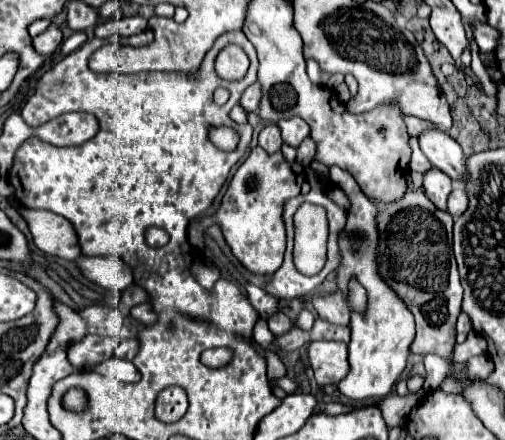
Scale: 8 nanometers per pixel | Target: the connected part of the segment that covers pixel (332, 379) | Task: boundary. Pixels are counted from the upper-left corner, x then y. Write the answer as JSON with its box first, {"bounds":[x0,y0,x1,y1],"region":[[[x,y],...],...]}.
{"bounds":[309,341,349,385],"region":[[[313,341],[309,345],[309,361],[315,371],[317,385],[335,385],[349,373],[347,345],[341,341]]]}

